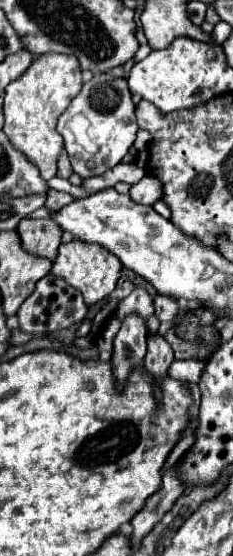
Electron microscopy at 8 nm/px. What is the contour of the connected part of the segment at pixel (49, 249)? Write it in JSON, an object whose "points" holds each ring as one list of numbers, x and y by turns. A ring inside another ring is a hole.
{"points":[[52,217,50,219,22,219,18,225,18,231,22,237,22,245,28,253,46,257,50,261,56,259,62,231,60,227,56,227,56,223,52,223]]}

